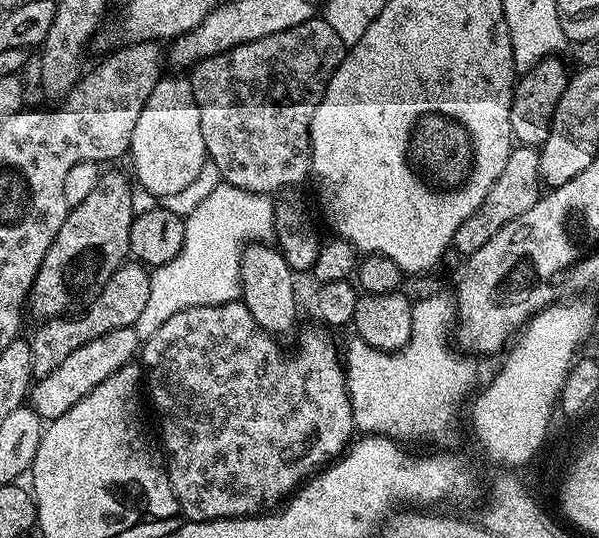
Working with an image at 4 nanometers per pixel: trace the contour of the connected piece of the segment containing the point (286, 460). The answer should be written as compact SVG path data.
M241 300L226 302L220 306L198 306L185 308L153 336L149 336L141 346L141 369L145 375L145 394L149 399L149 406L155 409L159 417L159 434L163 437L161 450L167 463L167 475L173 484L173 492L179 501L179 514L188 522L208 522L214 518L249 518L257 514L270 511L280 503L291 497L308 478L319 473L324 466L335 461L353 441L356 433L353 412L347 395L347 375L341 354L335 351L335 346L322 334L324 331L307 330L299 338L299 351L296 354L282 354L272 335L267 334L249 316L249 308Z

